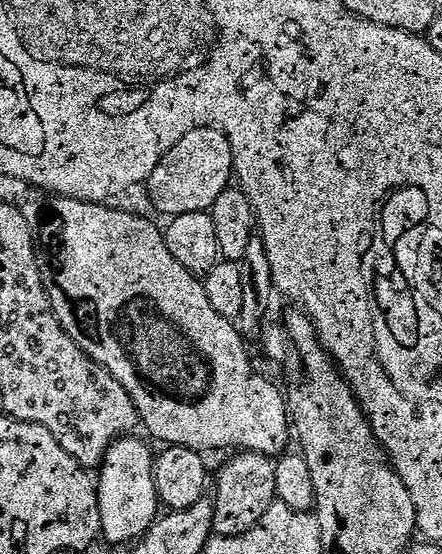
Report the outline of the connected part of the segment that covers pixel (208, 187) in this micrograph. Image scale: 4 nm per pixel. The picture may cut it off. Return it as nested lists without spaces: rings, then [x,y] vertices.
[[[194,129],[160,159],[145,182],[145,190],[152,203],[173,218],[210,210],[217,195],[228,189],[232,181],[231,144],[227,136],[220,129]]]

